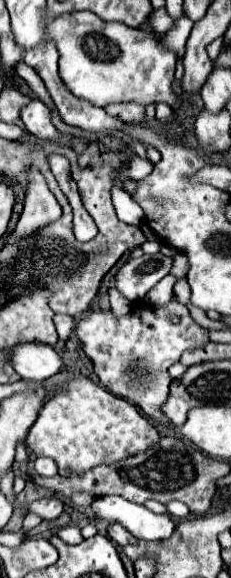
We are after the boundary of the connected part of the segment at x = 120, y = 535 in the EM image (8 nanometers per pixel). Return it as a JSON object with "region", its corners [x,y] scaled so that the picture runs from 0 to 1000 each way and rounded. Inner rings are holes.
{"region":[[[502,905],[468,912],[468,926],[476,926],[476,933],[502,936],[519,946],[537,946],[537,943],[589,943],[589,929],[571,929],[537,912],[519,912],[519,908],[502,908]]]}

